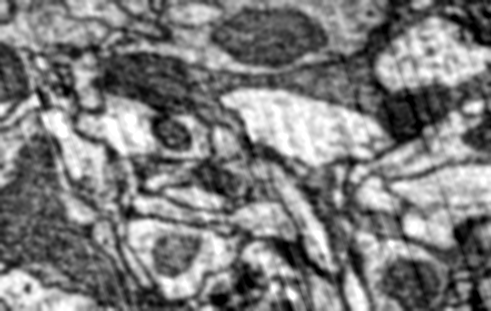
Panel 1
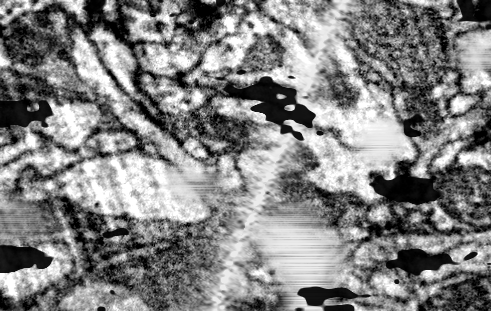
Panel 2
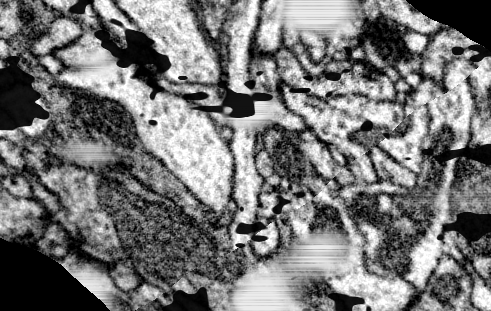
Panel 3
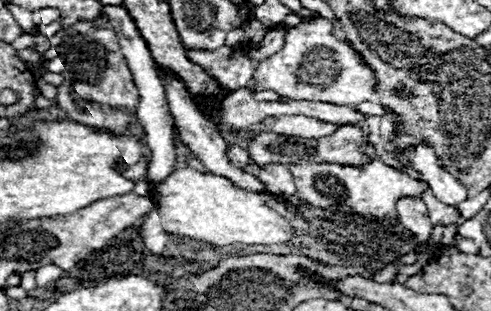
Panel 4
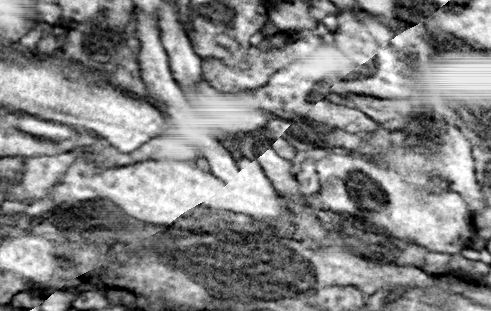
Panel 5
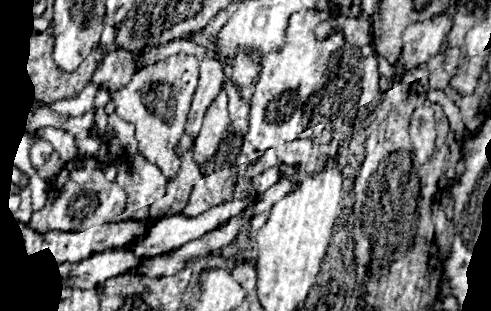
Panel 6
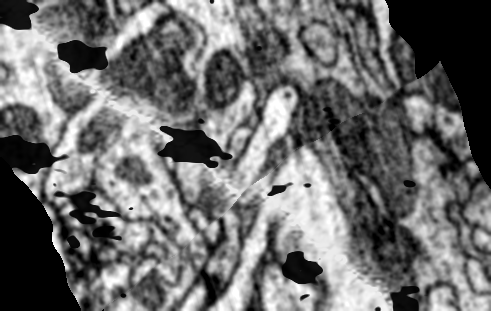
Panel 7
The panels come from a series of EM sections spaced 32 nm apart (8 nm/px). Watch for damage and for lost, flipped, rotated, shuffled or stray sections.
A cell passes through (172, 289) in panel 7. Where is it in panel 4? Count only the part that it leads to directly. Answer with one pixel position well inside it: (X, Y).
(203, 14)

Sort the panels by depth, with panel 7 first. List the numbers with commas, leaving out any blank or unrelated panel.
7, 3, 5, 2, 6, 1, 4

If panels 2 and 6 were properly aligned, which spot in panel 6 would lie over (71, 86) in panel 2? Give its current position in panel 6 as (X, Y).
(181, 286)

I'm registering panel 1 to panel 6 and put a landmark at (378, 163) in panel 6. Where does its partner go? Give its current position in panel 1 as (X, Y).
(228, 56)

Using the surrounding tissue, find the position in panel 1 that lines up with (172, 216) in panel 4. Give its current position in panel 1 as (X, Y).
(332, 120)

